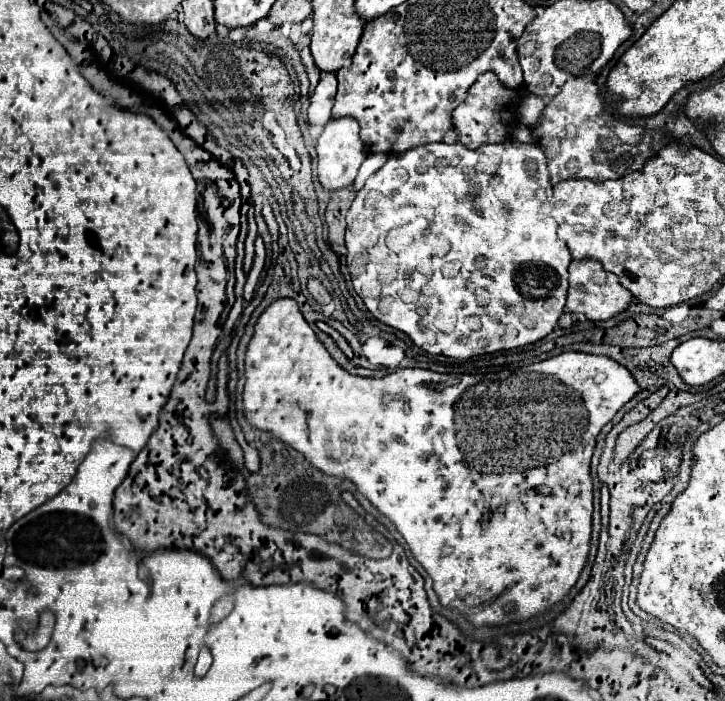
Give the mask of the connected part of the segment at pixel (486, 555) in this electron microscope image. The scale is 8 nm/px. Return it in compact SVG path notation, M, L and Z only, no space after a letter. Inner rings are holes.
M294 299L274 301L258 319L254 337L246 351L246 385L244 385L244 413L250 425L268 431L286 445L304 453L304 457L318 469L346 477L354 481L358 491L366 495L374 507L378 507L402 533L414 559L426 569L434 581L434 591L444 607L458 609L466 613L466 619L476 627L482 625L502 625L512 621L524 621L538 615L558 603L578 581L580 571L586 563L590 551L590 531L592 531L592 477L590 459L596 447L596 437L602 427L628 403L638 391L638 383L626 367L604 355L590 353L562 353L552 359L532 363L520 371L508 373L488 373L488 375L444 375L430 369L398 369L382 379L354 377L346 373L330 355L326 355L324 345L318 341L312 327L302 317ZM456 409L460 409L460 447L456 435Z

